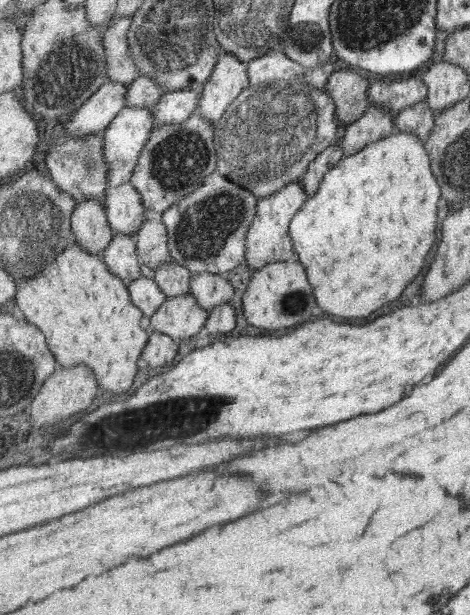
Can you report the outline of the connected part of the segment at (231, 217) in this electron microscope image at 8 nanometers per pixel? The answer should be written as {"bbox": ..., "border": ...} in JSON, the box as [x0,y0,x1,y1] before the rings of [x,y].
{"bbox":[159,171,258,274],"border":[[[213,171],[201,188],[159,216],[169,232],[172,261],[189,268],[192,274],[226,274],[237,268],[247,260],[248,232],[257,216],[258,202],[249,190]]]}

